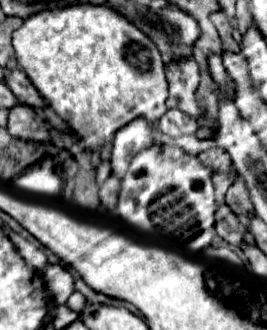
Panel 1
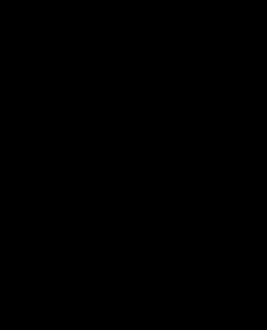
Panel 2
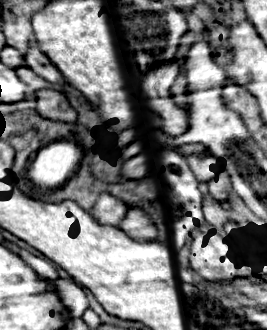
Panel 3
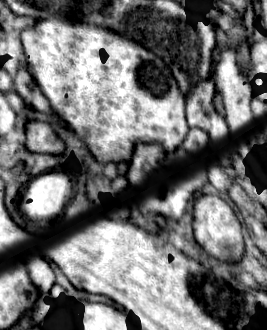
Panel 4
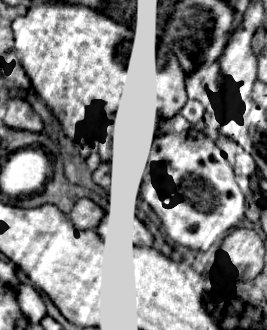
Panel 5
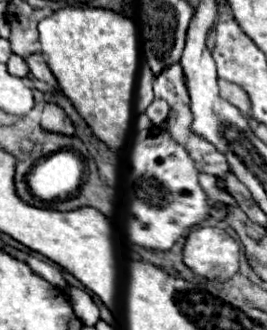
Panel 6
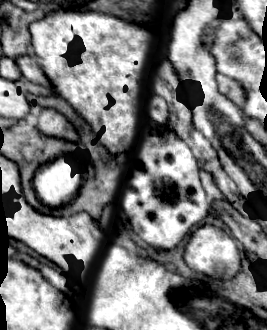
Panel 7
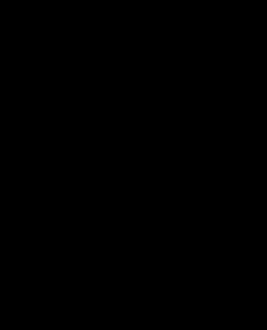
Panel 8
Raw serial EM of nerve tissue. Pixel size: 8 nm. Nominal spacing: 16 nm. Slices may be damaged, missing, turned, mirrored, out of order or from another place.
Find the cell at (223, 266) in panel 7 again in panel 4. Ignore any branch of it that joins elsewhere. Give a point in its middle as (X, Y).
(216, 227)

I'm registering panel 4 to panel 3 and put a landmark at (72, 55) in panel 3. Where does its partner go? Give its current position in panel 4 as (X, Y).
(62, 82)

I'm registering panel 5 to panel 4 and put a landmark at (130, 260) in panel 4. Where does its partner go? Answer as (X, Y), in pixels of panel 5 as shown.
(155, 286)

